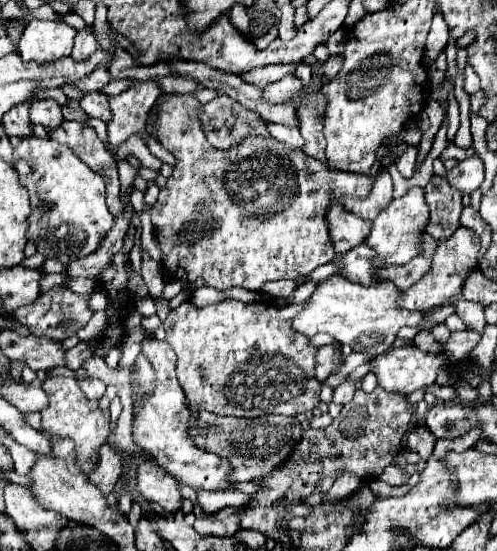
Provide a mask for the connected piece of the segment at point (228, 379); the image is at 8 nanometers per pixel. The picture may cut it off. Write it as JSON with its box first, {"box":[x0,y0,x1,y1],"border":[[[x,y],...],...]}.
{"box":[165,300,321,418],"border":[[[223,300],[223,302],[217,302],[217,304],[211,304],[211,306],[205,306],[205,308],[195,308],[191,302],[183,302],[179,308],[171,310],[167,320],[165,320],[165,332],[167,332],[167,344],[171,344],[171,348],[175,350],[177,354],[177,380],[189,400],[189,408],[191,412],[201,412],[201,410],[207,410],[207,412],[215,412],[219,416],[235,416],[235,418],[261,418],[261,416],[269,416],[269,414],[285,414],[285,416],[297,416],[297,414],[305,414],[305,412],[313,412],[315,408],[319,408],[319,392],[321,392],[321,382],[315,380],[315,352],[317,352],[317,346],[309,344],[309,338],[307,336],[301,336],[299,332],[295,332],[291,328],[291,322],[293,322],[293,316],[299,314],[303,310],[303,304],[287,304],[287,306],[275,306],[275,304],[269,304],[269,302],[251,302],[251,304],[245,304],[241,300]]]}

